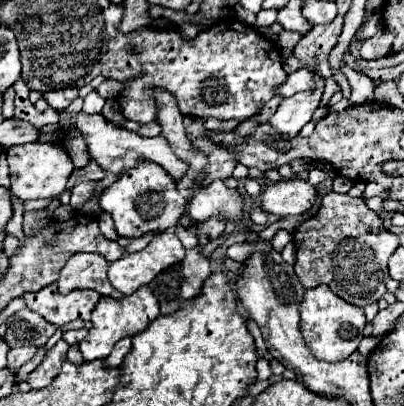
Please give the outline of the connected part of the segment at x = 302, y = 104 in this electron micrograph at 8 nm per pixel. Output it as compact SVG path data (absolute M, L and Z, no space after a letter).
M313 70L313 74L319 80L319 84L315 84L315 88L311 92L301 92L301 94L295 94L293 98L285 98L279 104L277 112L271 116L269 122L273 128L277 128L277 132L295 136L311 120L313 112L319 106L323 90L325 90L325 84L323 84L325 78L319 76L319 72L315 72L315 70Z

